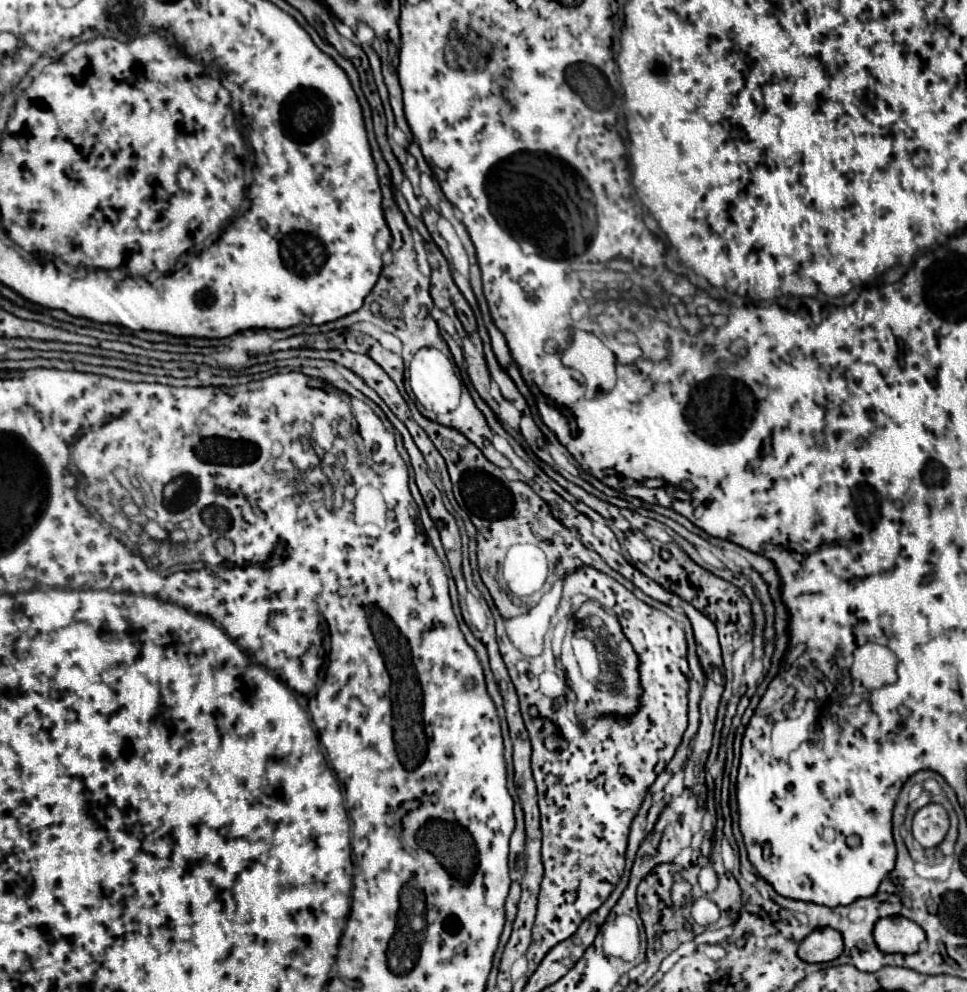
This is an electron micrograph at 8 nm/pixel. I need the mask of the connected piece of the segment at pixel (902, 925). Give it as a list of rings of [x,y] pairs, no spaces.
[[[883,917],[875,923],[873,937],[883,953],[915,953],[925,931],[907,917]]]

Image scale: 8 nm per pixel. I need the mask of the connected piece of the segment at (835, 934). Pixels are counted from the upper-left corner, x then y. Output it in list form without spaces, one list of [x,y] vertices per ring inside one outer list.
[[[821,927],[809,933],[801,945],[797,955],[807,963],[827,963],[841,955],[843,951],[843,937],[839,931],[831,927]]]

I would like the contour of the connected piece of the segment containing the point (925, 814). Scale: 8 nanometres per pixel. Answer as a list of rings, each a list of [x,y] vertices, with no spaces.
[[[937,803],[925,805],[913,817],[913,837],[923,847],[937,847],[947,835],[947,831],[949,831],[947,811]]]

